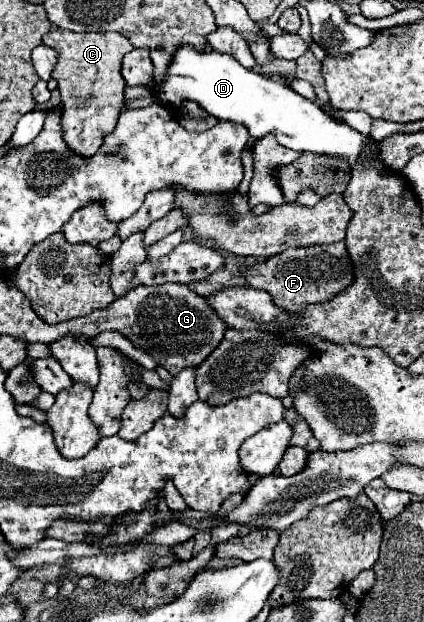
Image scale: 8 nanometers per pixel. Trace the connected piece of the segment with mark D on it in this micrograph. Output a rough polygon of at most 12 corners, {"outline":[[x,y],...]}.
{"outline":[[180,45],[162,107],[194,101],[254,139],[350,167],[370,137],[214,49]]}

